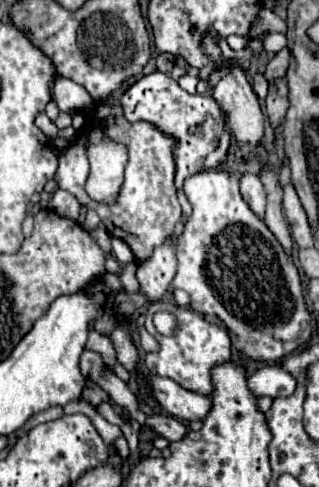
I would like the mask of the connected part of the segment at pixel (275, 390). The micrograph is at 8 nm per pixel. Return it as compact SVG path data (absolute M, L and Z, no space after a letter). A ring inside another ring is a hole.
M266 365L254 371L248 379L248 389L256 397L262 395L268 395L272 399L288 397L290 393L294 393L294 387L296 387L294 377L290 377L290 373L282 369L282 365Z

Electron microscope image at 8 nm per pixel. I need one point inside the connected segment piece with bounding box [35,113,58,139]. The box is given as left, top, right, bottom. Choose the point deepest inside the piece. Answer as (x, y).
(42, 121)

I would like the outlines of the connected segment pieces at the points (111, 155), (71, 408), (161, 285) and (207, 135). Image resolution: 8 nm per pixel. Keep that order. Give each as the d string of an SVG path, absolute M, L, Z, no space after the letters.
M100 129L90 133L88 143L90 175L84 185L92 201L112 205L118 199L118 187L124 183L124 167L128 153L124 145L118 145L102 135Z
M74 401L74 403L68 403L68 405L64 407L66 413L76 413L78 409L92 419L92 425L96 427L96 431L102 435L102 439L104 439L106 443L112 443L116 437L120 437L120 429L118 429L116 425L110 425L90 403L86 403L86 401Z
M170 239L158 247L152 255L150 261L144 261L138 265L138 283L140 283L140 293L146 297L146 301L160 301L164 299L168 285L174 277L176 269L176 253L174 245Z
M154 71L138 79L122 95L122 107L124 107L124 115L128 121L140 121L140 119L150 121L158 125L158 129L162 129L164 133L170 133L172 137L178 139L176 149L174 149L176 189L182 189L184 179L202 169L206 155L218 147L218 137L226 125L226 113L220 109L212 93L190 95L178 85L178 81L174 81L170 75L160 73L160 71Z

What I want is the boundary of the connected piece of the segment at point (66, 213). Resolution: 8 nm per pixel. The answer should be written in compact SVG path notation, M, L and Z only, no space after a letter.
M58 189L53 193L48 208L56 211L58 215L74 219L74 221L80 215L80 203L76 201L76 197L62 189Z

